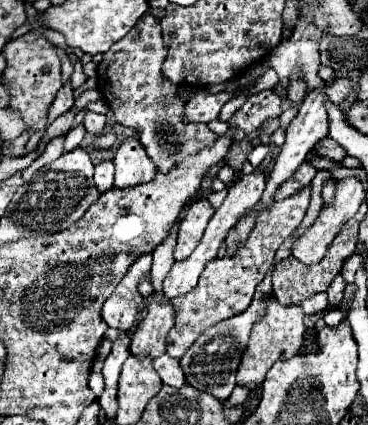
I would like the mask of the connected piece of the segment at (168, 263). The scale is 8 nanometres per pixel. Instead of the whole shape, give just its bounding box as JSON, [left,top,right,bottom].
[150,223,178,299]

